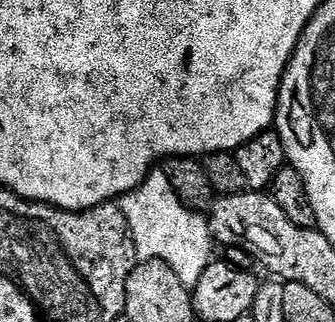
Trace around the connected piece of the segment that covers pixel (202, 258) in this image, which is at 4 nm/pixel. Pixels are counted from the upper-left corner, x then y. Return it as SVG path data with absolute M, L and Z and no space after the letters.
M160 168L151 169L136 189L129 190L122 195L118 200L118 205L128 220L128 228L132 232L132 240L136 244L139 259L164 260L164 264L168 264L168 268L172 268L172 272L176 272L180 284L193 288L200 280L200 276L204 276L204 272L210 267L210 263L215 257L216 243L210 233L209 221L201 213L189 210L176 196L166 172Z

